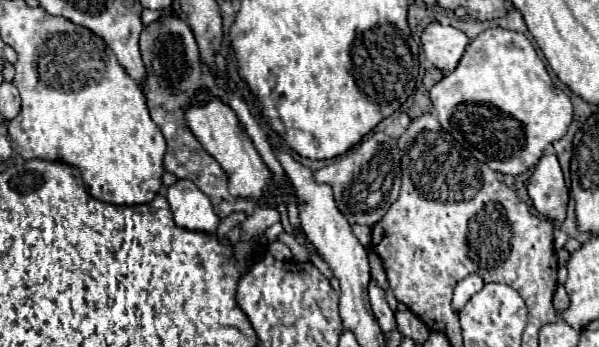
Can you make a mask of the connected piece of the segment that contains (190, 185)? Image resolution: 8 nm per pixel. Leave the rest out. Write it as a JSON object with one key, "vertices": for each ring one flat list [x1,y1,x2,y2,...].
{"vertices":[[177,179,175,185,167,189,167,201,179,227,205,233,217,231,219,217,207,195,191,179]]}

